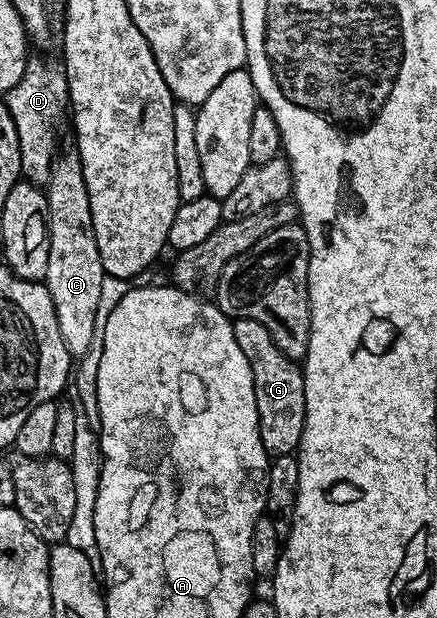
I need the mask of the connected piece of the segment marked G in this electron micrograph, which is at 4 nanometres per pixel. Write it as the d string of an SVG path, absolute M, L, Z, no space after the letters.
M251 319L233 320L236 345L240 345L244 357L248 357L248 365L252 369L252 381L256 393L256 413L260 441L267 455L294 455L302 443L304 421L306 420L306 394L303 368L293 359L289 359L272 341L268 329L260 325L260 321Z

